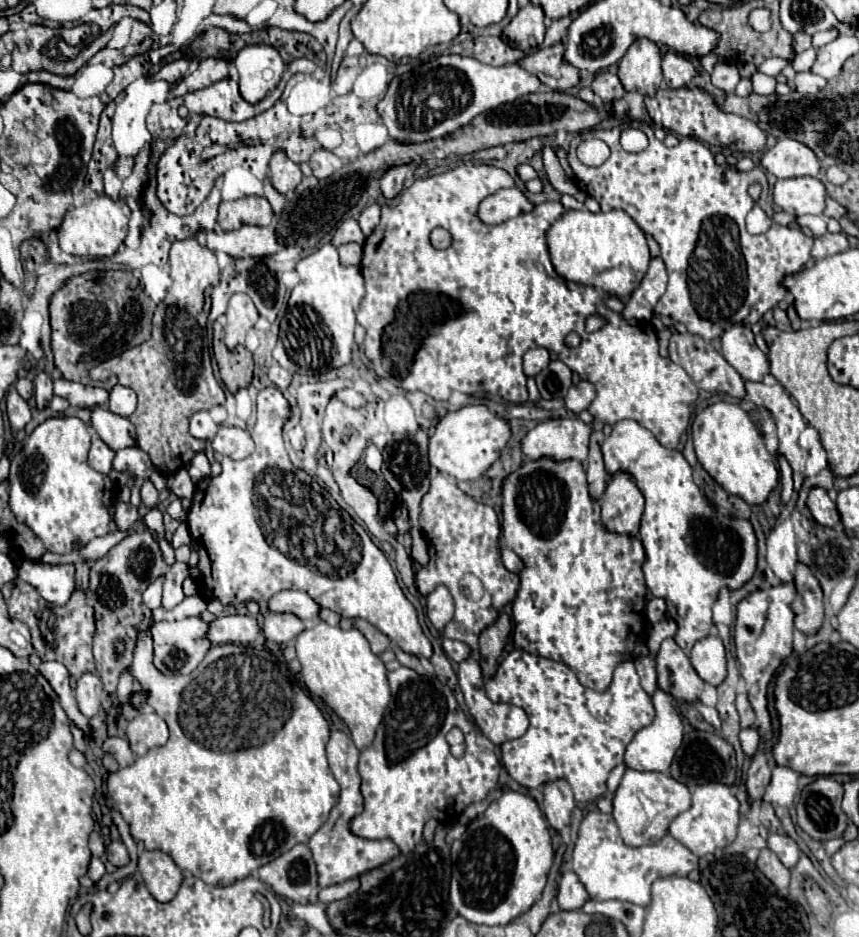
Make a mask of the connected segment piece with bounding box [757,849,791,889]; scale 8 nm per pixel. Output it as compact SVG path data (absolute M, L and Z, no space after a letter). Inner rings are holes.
M763 849L761 851L761 855L759 855L759 859L757 859L757 867L759 867L759 871L775 885L775 887L789 887L789 877L791 877L791 873L789 873L789 869L779 861L779 857L773 853L773 851L769 851L769 849Z

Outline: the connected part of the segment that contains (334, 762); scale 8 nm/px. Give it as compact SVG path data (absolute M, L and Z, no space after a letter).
M339 729L331 731L331 739L327 743L327 761L329 761L329 767L331 767L337 783L341 785L341 797L339 797L339 803L333 807L329 821L307 843L311 853L313 853L313 861L317 865L319 887L331 887L331 885L343 883L347 879L359 877L359 875L375 869L375 867L381 867L383 863L387 863L387 861L391 861L393 857L399 855L399 847L391 839L371 841L371 839L357 837L351 831L351 819L363 811L361 775L357 771L359 753L361 751L355 747L355 743L349 735L345 735Z

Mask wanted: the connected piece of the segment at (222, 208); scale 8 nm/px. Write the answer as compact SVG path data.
M243 197L219 205L219 225L223 231L239 229L243 225L269 225L273 209L265 197Z

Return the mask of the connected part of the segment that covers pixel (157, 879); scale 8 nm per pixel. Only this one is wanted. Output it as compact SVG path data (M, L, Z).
M143 851L139 855L139 871L151 895L161 903L171 901L183 881L181 869L163 851Z

